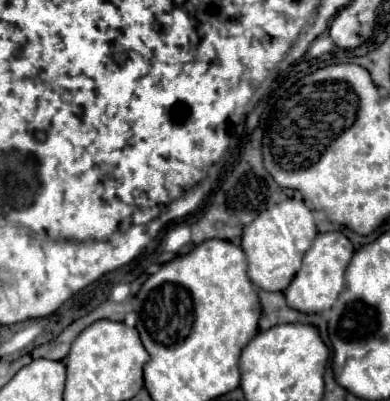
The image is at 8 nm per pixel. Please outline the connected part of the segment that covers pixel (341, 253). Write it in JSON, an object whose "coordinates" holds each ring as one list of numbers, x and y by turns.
{"coordinates":[[338,231,320,233,314,239,308,253,304,255,302,269,296,273,294,281,284,291,288,307,302,311,302,313,324,313,324,311,328,311,344,287,344,271,350,263,352,253,354,253,354,247,342,233,338,233]]}

